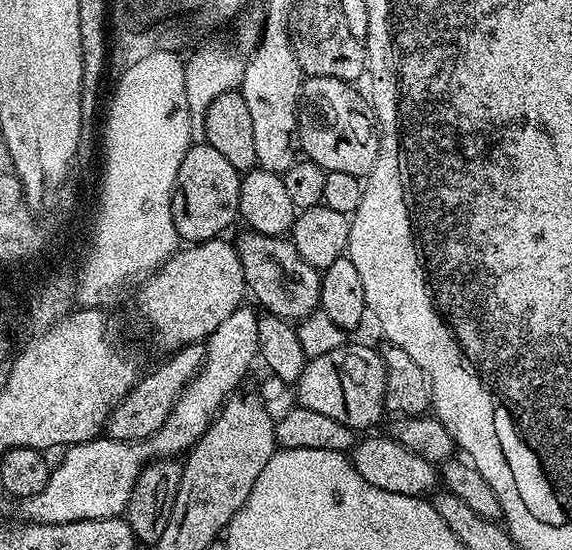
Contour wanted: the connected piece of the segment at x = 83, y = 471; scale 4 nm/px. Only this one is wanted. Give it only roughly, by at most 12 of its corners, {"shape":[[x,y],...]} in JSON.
{"shape":[[259,312],[204,340],[168,421],[135,443],[72,443],[23,520],[116,519],[136,477],[185,456],[250,371]]}

